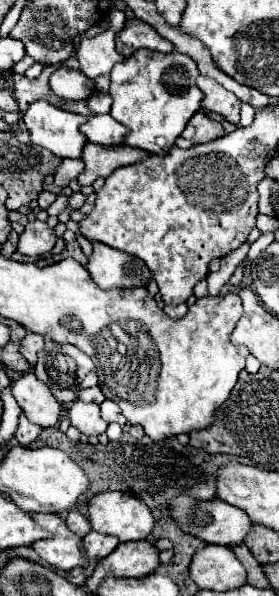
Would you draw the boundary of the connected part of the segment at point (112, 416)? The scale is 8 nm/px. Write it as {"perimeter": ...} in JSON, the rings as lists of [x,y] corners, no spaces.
{"perimeter":[[[104,400],[104,402],[100,404],[100,408],[102,408],[102,418],[104,418],[106,422],[118,422],[118,424],[122,426],[122,432],[128,432],[128,430],[130,430],[132,424],[124,418],[124,414],[120,412],[120,408],[118,408],[116,402]]]}

